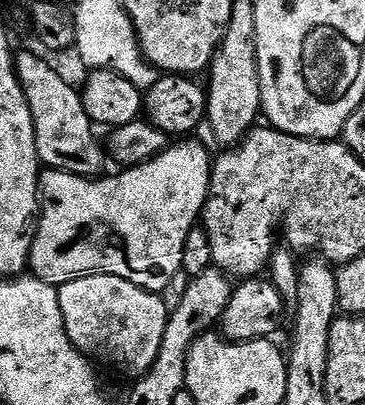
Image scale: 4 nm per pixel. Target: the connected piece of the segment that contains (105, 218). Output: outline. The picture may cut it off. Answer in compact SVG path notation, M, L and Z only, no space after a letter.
M186 141L175 142L152 161L119 170L119 175L110 175L107 179L43 170L40 175L40 218L30 250L29 270L33 278L44 282L60 279L66 283L79 276L97 273L123 278L144 291L164 292L182 271L184 241L188 241L188 233L195 230L210 197L212 155L198 143L182 142Z

